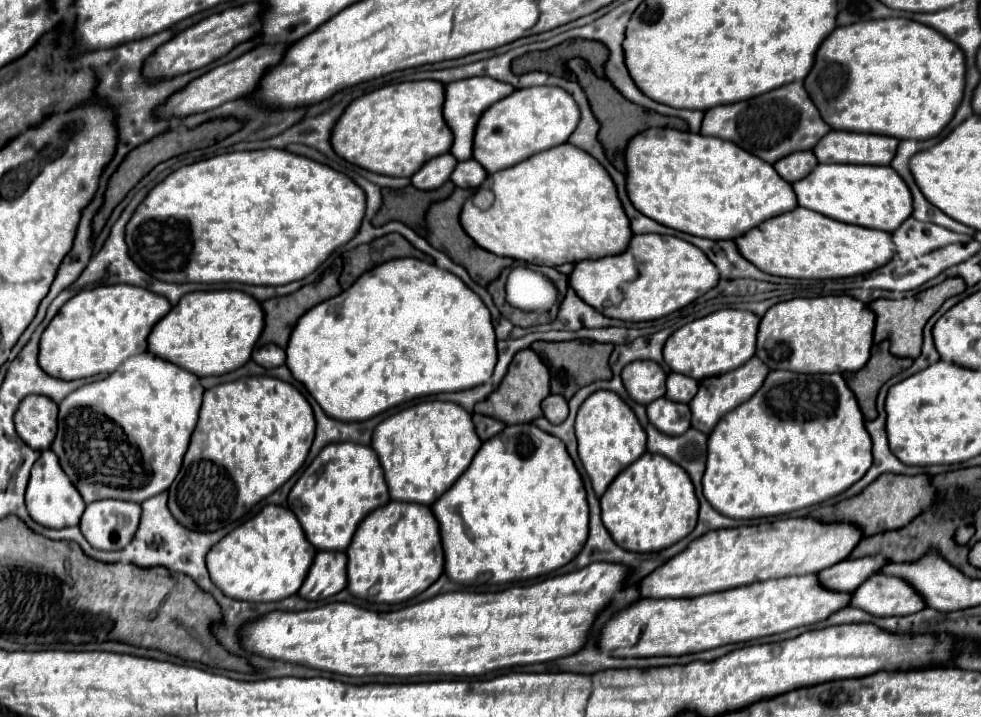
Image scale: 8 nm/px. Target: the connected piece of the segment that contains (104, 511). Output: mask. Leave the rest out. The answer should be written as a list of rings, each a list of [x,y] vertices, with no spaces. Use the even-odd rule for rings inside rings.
[[[102,499],[86,505],[80,531],[94,549],[120,551],[138,531],[142,507],[120,499]]]

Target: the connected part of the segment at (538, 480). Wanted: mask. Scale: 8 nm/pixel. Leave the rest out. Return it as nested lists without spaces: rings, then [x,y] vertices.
[[[534,423],[508,425],[500,435],[482,443],[460,479],[430,505],[440,523],[444,573],[462,585],[502,585],[546,575],[570,563],[588,537],[588,503],[582,479],[566,445]]]

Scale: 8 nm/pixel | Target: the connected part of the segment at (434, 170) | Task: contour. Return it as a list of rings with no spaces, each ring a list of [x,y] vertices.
[[[452,153],[430,159],[416,175],[412,175],[412,185],[418,189],[424,189],[424,191],[438,189],[450,179],[456,165],[458,165],[458,161]]]

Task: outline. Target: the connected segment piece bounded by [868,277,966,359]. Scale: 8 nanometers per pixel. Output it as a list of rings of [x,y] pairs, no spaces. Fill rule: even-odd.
[[[952,277],[946,279],[944,283],[930,287],[926,291],[922,291],[922,299],[898,299],[898,301],[888,301],[888,299],[878,299],[872,301],[868,307],[872,307],[872,311],[876,315],[886,315],[884,321],[888,321],[890,331],[888,331],[888,341],[890,341],[890,353],[896,357],[910,357],[916,359],[920,355],[920,347],[922,347],[922,329],[926,325],[926,321],[940,309],[940,305],[948,299],[954,297],[958,293],[964,291],[964,281],[960,277]]]

